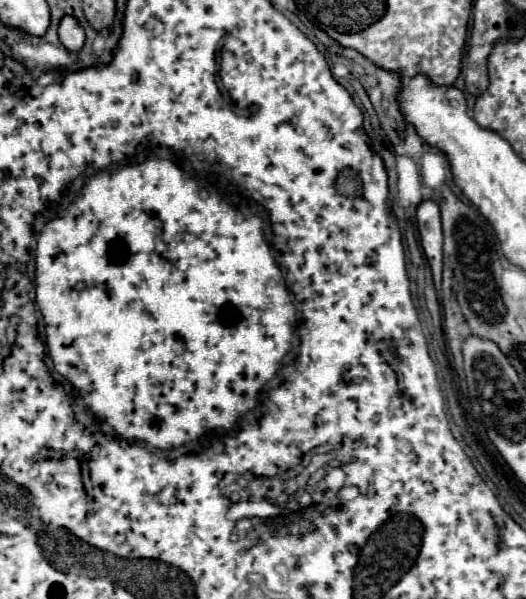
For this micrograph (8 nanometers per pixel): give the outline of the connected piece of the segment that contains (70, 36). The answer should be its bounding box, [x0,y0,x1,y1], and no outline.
[59,17,85,51]

